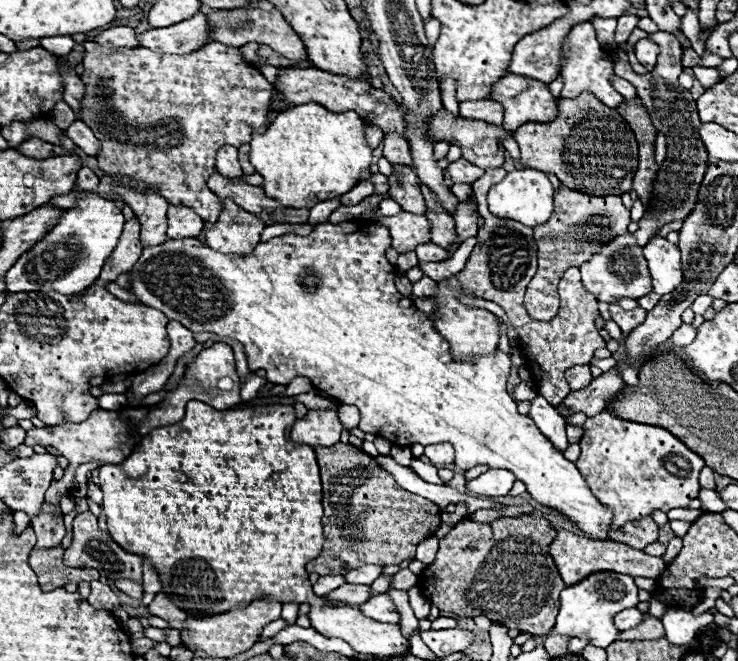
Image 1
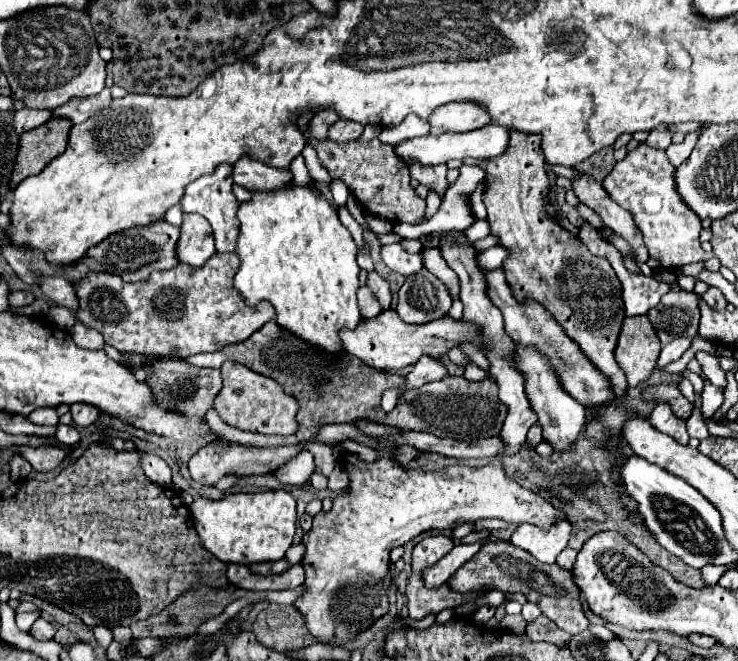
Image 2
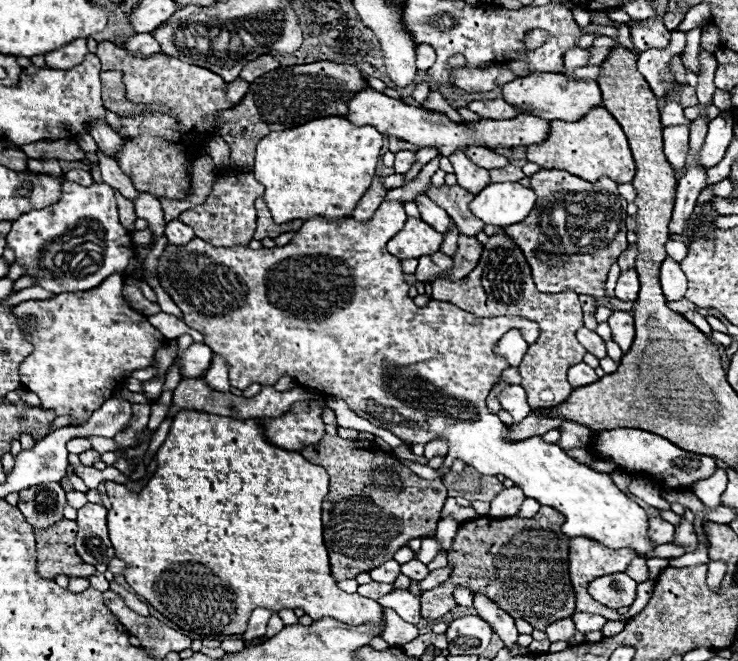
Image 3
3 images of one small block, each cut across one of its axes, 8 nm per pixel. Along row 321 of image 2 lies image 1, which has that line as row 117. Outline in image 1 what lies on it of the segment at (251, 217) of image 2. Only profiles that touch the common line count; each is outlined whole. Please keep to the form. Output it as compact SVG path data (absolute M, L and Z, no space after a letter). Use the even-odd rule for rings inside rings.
M306 102L280 112L264 132L252 132L250 162L256 172L262 174L262 188L268 196L276 198L282 206L288 208L310 208L320 200L330 200L350 192L358 184L360 172L370 166L372 150L364 142L364 122L356 112L340 114L326 110L316 102Z

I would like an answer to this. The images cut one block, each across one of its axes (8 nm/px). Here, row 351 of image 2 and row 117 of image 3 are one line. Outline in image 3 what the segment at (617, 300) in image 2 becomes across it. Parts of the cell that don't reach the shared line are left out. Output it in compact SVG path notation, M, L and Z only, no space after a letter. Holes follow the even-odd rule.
M602 106L592 108L586 116L582 116L576 122L552 120L548 138L542 144L528 146L526 156L528 162L538 164L540 168L560 168L588 182L596 182L602 176L608 176L616 184L626 184L632 182L636 172L632 152L622 126Z

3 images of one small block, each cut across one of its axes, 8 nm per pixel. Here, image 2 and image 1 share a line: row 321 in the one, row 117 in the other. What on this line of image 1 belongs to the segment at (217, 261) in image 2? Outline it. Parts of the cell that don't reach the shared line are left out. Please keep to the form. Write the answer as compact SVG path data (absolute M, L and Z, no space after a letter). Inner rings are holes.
M86 42L84 44L84 74L82 74L82 82L86 84L86 92L84 92L84 98L80 102L80 120L86 122L94 136L100 140L102 144L102 150L100 154L96 156L98 158L98 166L100 170L104 170L104 174L114 174L114 176L130 176L140 188L156 188L160 190L160 194L170 202L170 204L186 204L186 206L192 206L196 210L196 214L204 220L204 230L200 232L198 240L202 244L206 244L206 230L218 220L220 212L222 212L222 202L216 198L216 194L212 194L206 186L206 180L208 176L216 172L215 157L216 150L220 146L240 146L244 142L250 140L250 134L252 134L252 126L258 128L258 130L266 130L268 126L268 116L270 116L270 108L272 108L272 84L256 70L252 68L244 58L242 58L242 52L240 48L232 48L232 46L224 46L220 42L208 42L204 44L204 48L198 48L196 52L192 54L156 54L148 48L102 48L100 44L96 42Z

